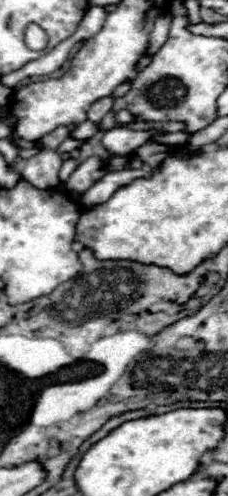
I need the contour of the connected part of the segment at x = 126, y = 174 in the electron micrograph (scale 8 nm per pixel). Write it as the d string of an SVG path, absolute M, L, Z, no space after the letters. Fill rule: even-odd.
M125 168L121 171L106 173L102 179L98 179L84 195L82 195L82 205L84 207L94 207L102 201L106 201L118 187L128 185L130 181L138 178L148 178L151 173L145 169Z

